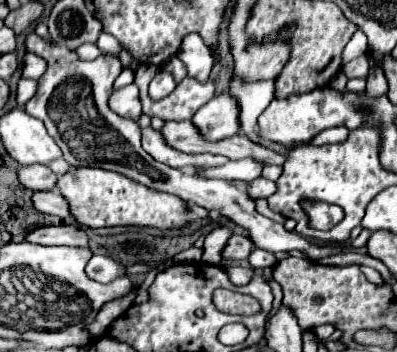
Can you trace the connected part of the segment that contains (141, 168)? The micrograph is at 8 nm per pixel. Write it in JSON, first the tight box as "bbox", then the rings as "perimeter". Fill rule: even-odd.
{"bbox":[25,33,367,261],"perimeter":[[[29,33],[25,39],[25,49],[43,57],[47,61],[45,73],[39,77],[37,93],[27,101],[25,111],[37,119],[41,119],[47,127],[47,133],[55,139],[55,143],[63,151],[63,159],[73,167],[99,167],[117,171],[145,187],[165,191],[171,195],[181,197],[187,203],[201,205],[205,209],[217,209],[227,219],[233,219],[237,225],[245,227],[259,249],[267,249],[271,253],[277,251],[301,251],[311,261],[319,261],[331,255],[339,253],[363,253],[367,255],[365,247],[353,247],[353,245],[317,245],[301,235],[297,231],[287,231],[283,225],[261,217],[255,211],[255,203],[247,197],[247,193],[239,187],[233,187],[231,183],[223,179],[201,179],[197,175],[185,173],[181,169],[161,165],[149,153],[141,149],[141,129],[131,119],[121,119],[117,113],[113,113],[107,107],[107,97],[113,91],[113,81],[121,73],[121,61],[111,55],[99,55],[93,61],[81,61],[75,51],[69,51],[65,47],[53,45],[45,41],[43,37]],[[83,105],[83,107],[79,107]],[[75,123],[75,127],[69,127]]]}

